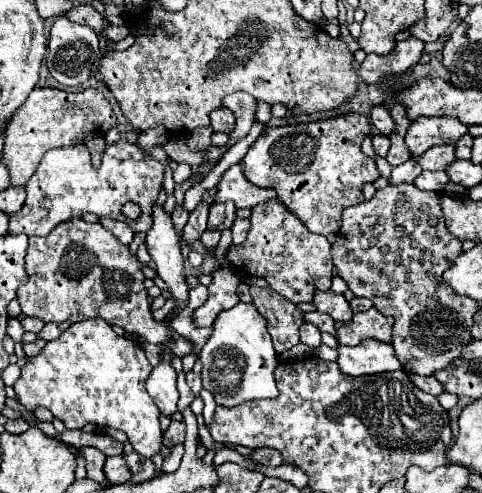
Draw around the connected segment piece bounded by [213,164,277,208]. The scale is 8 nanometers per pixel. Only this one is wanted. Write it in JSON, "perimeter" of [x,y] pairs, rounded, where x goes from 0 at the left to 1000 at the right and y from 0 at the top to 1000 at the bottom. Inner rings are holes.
{"perimeter":[[[483,333],[459,357],[442,410],[479,406],[488,414],[488,422],[525,422],[529,414],[558,406],[558,402],[571,402],[571,398],[575,398],[571,385],[537,381],[537,377],[525,377],[521,369],[512,369],[512,361],[504,357],[500,333]]]}

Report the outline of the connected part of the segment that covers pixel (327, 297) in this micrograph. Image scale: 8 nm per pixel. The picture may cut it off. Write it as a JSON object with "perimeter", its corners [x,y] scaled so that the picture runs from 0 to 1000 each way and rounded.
{"perimeter":[[[654,592],[649,600],[649,617],[662,633],[683,637],[691,649],[703,653],[724,653],[732,645],[732,629],[724,621],[724,613],[707,600],[707,596],[691,596],[691,592]]]}

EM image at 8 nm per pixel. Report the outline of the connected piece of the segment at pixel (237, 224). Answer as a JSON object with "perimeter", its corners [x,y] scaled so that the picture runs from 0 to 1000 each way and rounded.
{"perimeter":[[[492,442],[479,458],[483,471],[483,495],[500,495],[512,483],[512,467],[517,467],[517,446],[508,442]]]}

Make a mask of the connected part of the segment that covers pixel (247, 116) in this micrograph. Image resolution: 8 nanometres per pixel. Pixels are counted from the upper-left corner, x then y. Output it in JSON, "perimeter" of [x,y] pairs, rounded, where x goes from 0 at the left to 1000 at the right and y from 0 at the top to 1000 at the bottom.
{"perimeter":[[[488,187],[463,199],[463,215],[471,215],[475,223],[483,223],[488,231],[488,264],[479,264],[479,288],[488,292],[492,284],[508,280],[512,268],[521,264],[525,247],[529,247],[529,227],[533,227],[533,203],[512,191],[512,187]]]}

